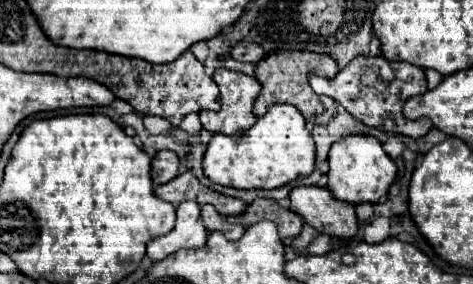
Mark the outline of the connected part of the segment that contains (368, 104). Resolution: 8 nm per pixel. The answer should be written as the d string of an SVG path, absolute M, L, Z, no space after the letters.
M357 56L353 58L343 70L335 74L335 78L323 78L323 76L311 76L311 88L317 94L331 96L335 102L339 102L349 114L353 114L357 120L361 120L367 126L377 126L385 132L403 134L411 138L425 136L431 128L429 118L419 118L417 122L409 120L409 132L407 132L407 118L403 116L403 104L405 98L413 94L423 94L427 90L425 72L419 66L413 66L409 62L391 62L383 56Z

